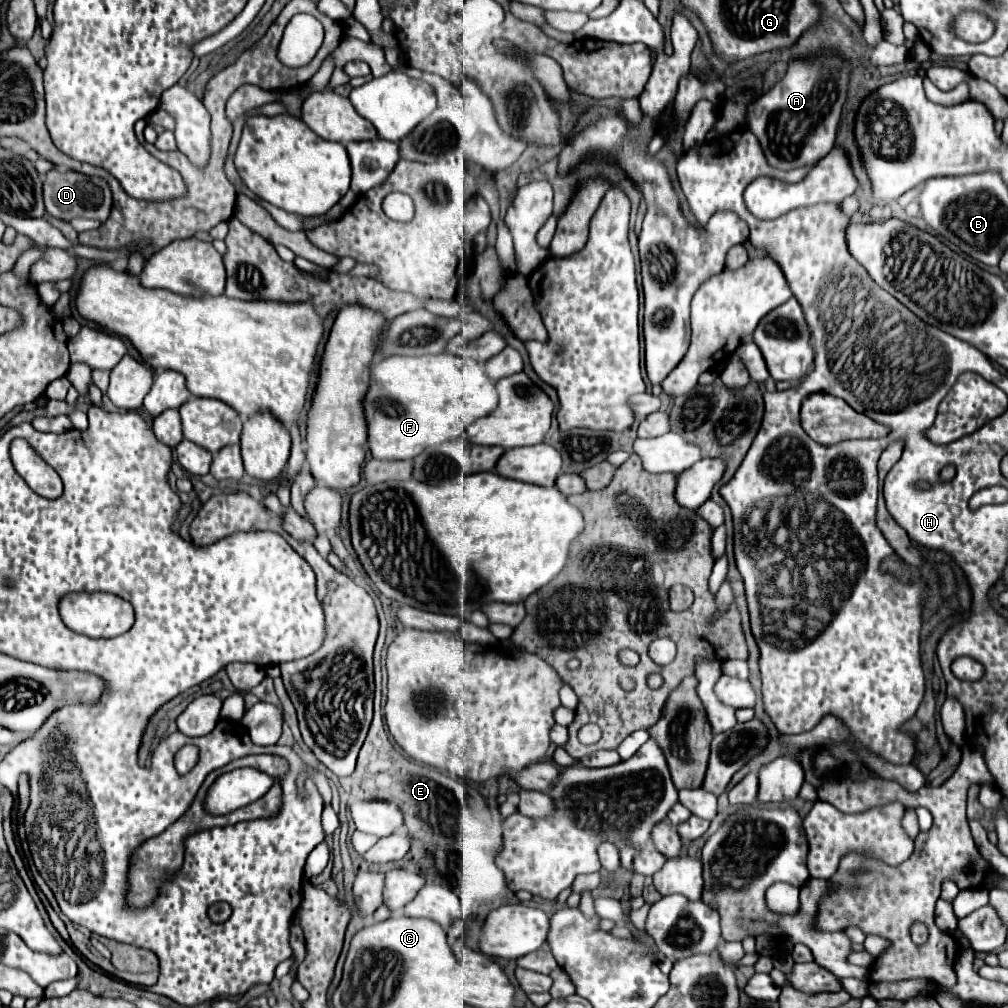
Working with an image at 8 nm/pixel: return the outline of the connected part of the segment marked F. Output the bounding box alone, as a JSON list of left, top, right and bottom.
[362,352,466,460]

